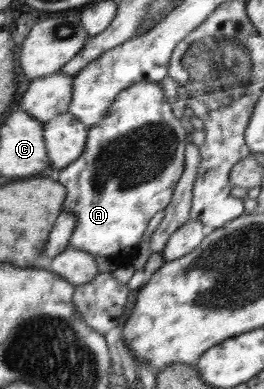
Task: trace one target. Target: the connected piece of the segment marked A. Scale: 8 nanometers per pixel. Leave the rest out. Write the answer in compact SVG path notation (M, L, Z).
M146 80L146 83L138 82L138 87L129 88L130 91L126 90L126 95L122 95L122 99L114 103L114 107L110 106L110 117L105 118L106 123L100 122L90 127L85 153L55 175L58 182L65 184L68 189L62 213L74 212L78 216L76 229L70 237L70 245L90 252L95 257L108 257L114 253L126 253L130 249L136 249L144 235L144 227L148 225L146 221L150 221L158 211L166 209L170 199L173 199L172 191L176 191L174 185L176 181L180 181L184 171L186 129L182 127L180 119L172 115L172 107L166 101L162 84Z

